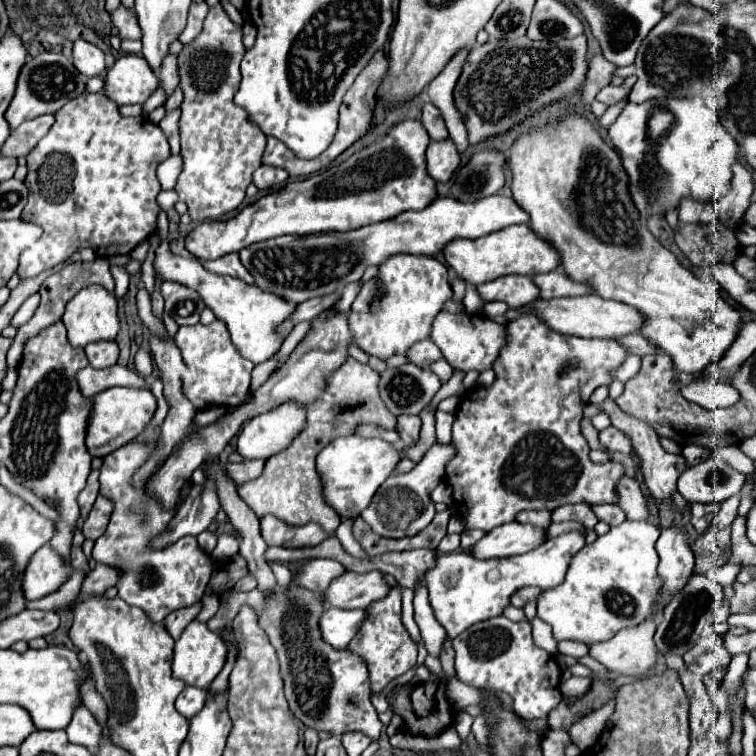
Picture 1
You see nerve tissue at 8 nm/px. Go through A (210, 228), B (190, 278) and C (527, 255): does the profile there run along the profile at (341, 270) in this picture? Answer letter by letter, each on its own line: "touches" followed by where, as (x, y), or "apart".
A: touches (338, 231)
B: touches (275, 293)
C: touches (483, 235)

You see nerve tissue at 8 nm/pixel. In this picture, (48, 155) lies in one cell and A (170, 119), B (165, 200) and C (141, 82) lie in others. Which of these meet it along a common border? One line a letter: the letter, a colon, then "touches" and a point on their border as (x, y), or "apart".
A: touches (165, 137)
B: touches (156, 200)
C: touches (111, 99)

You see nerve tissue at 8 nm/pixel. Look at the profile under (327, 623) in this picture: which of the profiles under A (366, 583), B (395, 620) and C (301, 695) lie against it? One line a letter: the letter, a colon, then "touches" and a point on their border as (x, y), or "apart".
A: touches (345, 608)
B: touches (358, 629)
C: touches (323, 638)

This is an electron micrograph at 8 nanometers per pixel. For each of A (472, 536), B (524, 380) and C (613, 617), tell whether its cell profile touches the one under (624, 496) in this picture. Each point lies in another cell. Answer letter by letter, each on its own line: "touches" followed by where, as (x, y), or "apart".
A: apart
B: touches (616, 487)
C: touches (636, 520)

